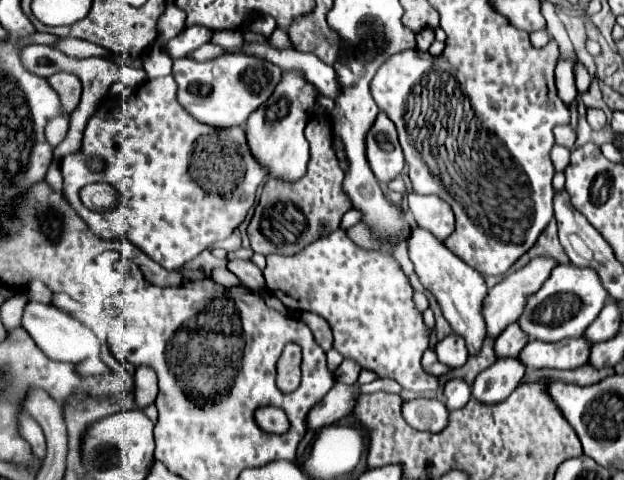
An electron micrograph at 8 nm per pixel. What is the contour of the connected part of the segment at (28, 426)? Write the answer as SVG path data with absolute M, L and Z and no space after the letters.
M23 411L23 413L19 415L19 429L21 429L21 435L23 435L25 440L31 445L35 459L37 459L39 463L43 463L45 453L47 453L47 451L45 451L47 445L45 445L45 435L43 435L39 424L29 416L29 413Z

